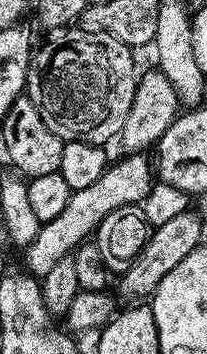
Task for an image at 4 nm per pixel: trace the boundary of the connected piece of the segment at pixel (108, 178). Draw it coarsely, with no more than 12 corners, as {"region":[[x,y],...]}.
{"region":[[142,153],[100,181],[26,244],[25,270],[48,274],[97,232],[112,209],[141,204],[156,182]]}

